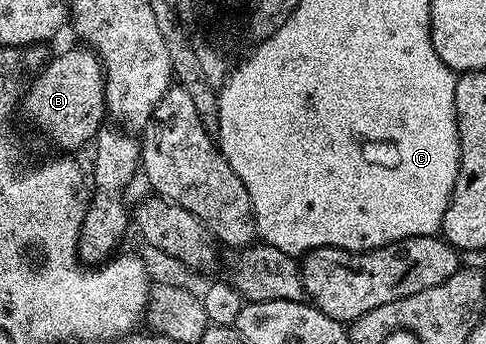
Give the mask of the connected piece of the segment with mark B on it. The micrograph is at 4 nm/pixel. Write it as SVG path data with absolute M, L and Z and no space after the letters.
M87 46L76 47L80 48L68 48L65 50L65 52L58 53L57 56L45 66L44 70L40 74L40 77L38 77L37 80L33 82L32 89L30 89L29 92L27 89L27 91L25 91L22 96L22 112L24 108L25 118L28 119L29 122L32 123L42 135L49 136L49 138L52 139L58 147L65 148L65 150L68 151L65 153L68 154L72 154L72 151L74 151L75 148L82 147L83 144L87 142L87 140L88 143L95 141L97 132L106 124L106 105L104 103L104 66L100 63L100 57L97 56L91 48Z

